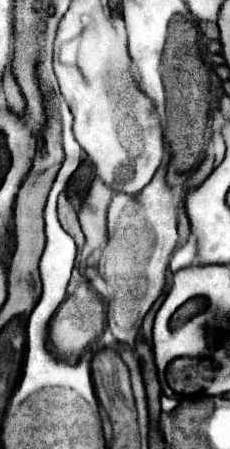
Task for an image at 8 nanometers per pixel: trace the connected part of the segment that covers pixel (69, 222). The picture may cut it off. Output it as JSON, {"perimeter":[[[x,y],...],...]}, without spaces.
{"perimeter":[[[61,194],[61,200],[59,200],[59,216],[61,216],[61,226],[75,238],[75,242],[77,242],[77,246],[81,250],[83,244],[85,244],[85,236],[81,232],[81,226],[79,226],[79,220],[77,220],[77,212],[71,206],[71,202],[67,200],[65,194]]]}

